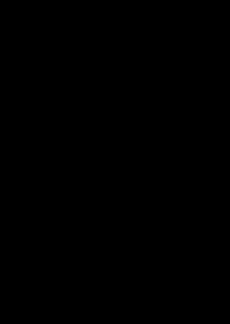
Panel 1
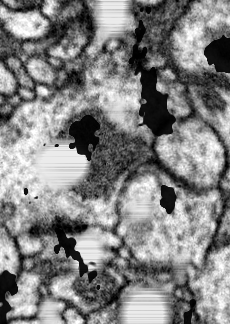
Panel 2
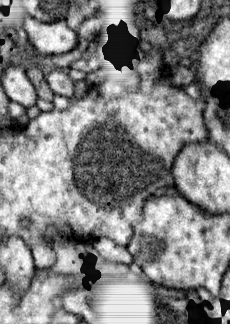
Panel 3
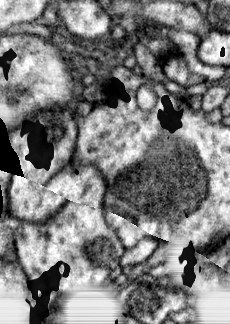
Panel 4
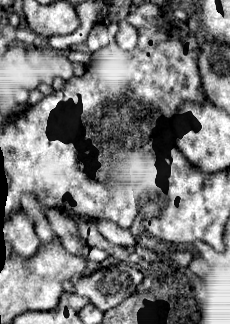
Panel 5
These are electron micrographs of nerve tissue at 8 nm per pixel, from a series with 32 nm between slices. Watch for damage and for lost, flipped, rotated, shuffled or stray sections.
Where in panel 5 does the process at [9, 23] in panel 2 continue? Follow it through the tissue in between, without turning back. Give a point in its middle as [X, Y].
[55, 20]

